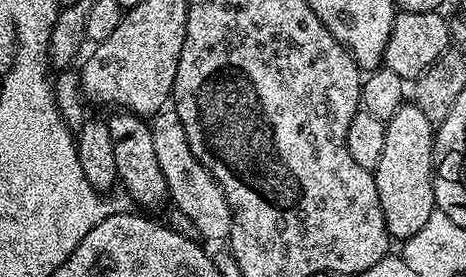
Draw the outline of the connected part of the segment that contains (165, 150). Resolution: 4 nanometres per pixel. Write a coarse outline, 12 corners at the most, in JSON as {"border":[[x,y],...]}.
{"border":[[177,112],[150,119],[170,201],[200,239],[224,241],[231,209],[193,156]]}

